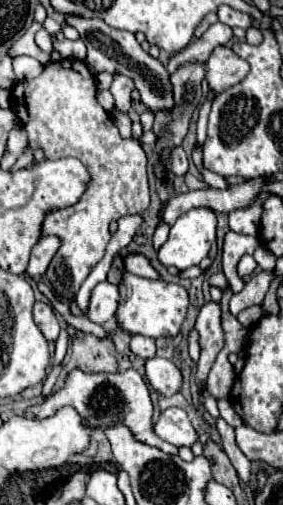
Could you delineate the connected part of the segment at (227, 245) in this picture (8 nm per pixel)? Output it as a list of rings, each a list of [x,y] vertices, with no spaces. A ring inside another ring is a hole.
[[[232,230],[226,232],[222,244],[222,270],[234,292],[240,292],[240,288],[244,288],[244,280],[236,274],[236,264],[244,254],[254,254],[258,244],[260,242],[256,236],[242,236]]]

